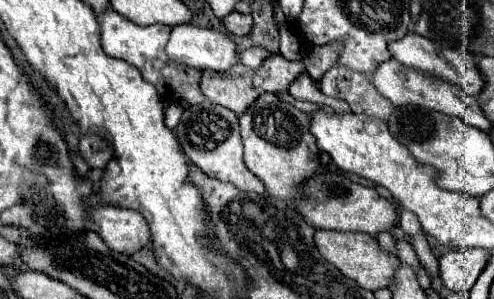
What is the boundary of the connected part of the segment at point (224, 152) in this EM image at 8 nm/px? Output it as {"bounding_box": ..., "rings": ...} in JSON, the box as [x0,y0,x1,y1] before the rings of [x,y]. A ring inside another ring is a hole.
{"bounding_box":[176,100,266,194],"rings":[[[204,100],[202,104],[190,106],[184,110],[180,118],[176,136],[188,160],[194,166],[198,166],[206,176],[216,178],[220,182],[230,182],[244,192],[264,194],[266,188],[260,182],[260,178],[256,178],[250,170],[246,170],[242,162],[242,140],[240,140],[240,130],[238,130],[238,116],[232,110],[214,106],[208,100]]]}

